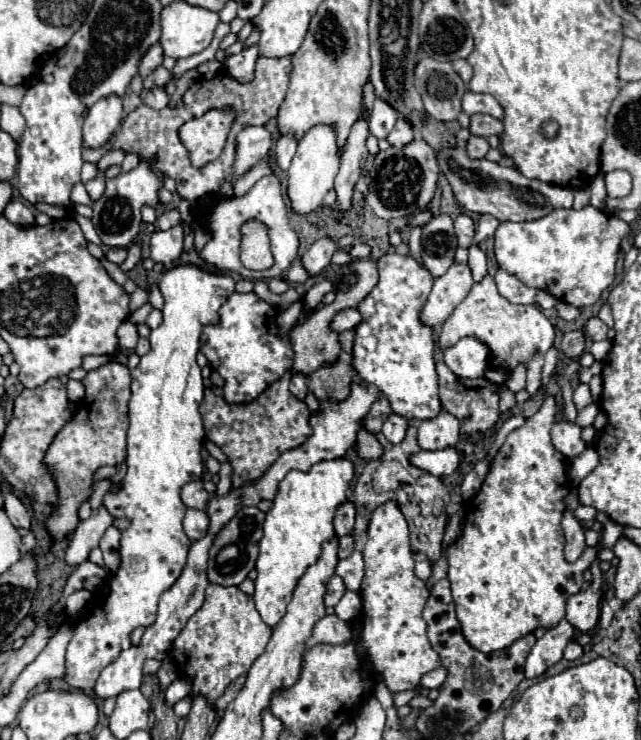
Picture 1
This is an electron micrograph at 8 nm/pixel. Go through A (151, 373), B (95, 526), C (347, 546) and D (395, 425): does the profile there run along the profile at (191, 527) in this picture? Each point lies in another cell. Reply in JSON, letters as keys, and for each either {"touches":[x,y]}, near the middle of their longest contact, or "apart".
{"A":{"touches":[183,529]},"B":"apart","C":"apart","D":"apart"}

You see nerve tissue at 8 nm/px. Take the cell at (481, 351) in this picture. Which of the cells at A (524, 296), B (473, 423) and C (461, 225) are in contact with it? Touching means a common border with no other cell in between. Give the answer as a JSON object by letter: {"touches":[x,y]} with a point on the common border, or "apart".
{"A":"apart","B":{"touches":[455,374]},"C":"apart"}

